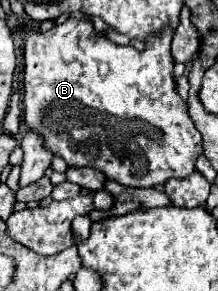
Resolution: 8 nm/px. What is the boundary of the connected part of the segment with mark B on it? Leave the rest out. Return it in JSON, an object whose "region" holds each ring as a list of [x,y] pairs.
{"region":[[[66,19],[62,25],[52,27],[46,33],[32,33],[24,45],[24,125],[28,131],[40,133],[44,147],[66,161],[68,167],[92,167],[102,171],[108,179],[126,187],[162,187],[168,179],[184,179],[196,171],[196,159],[202,153],[202,135],[194,127],[186,103],[180,99],[174,83],[174,57],[170,53],[174,29],[166,27],[162,33],[144,39],[144,51],[136,51],[132,45],[116,45],[102,33],[96,33],[88,19]]]}

